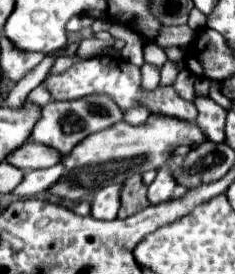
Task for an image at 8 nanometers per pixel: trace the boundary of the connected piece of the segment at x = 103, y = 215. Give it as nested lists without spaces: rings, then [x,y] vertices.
[[[119,184],[97,190],[91,202],[91,216],[97,220],[115,220],[119,210],[119,190]]]

